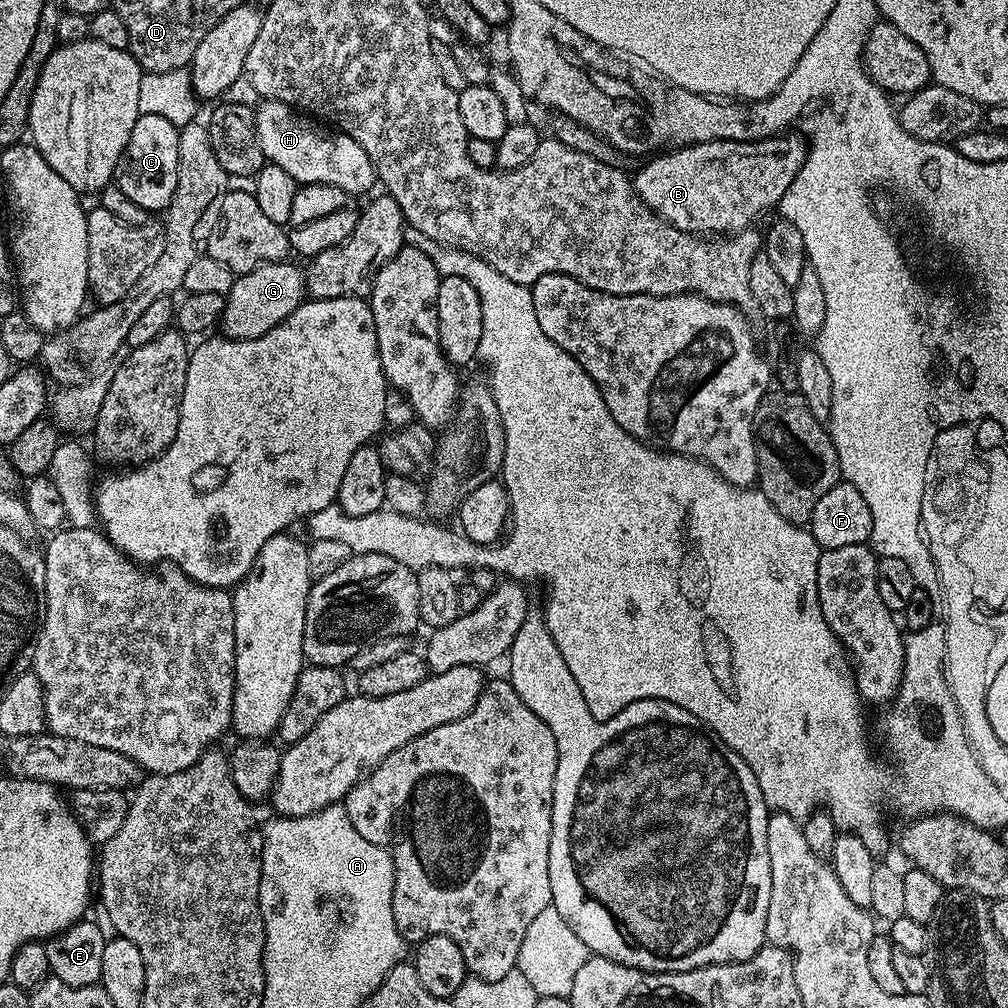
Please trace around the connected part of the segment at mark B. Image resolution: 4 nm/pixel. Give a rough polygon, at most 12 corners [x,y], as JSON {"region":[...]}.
{"region":[[800,134],[711,140],[634,175],[665,225],[751,228],[808,157]]}

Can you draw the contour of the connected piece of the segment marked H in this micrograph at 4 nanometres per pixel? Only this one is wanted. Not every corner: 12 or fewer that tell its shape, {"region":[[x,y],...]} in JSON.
{"region":[[280,100],[256,108],[265,161],[297,185],[370,191],[366,150]]}

